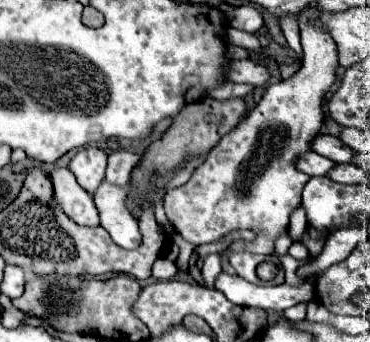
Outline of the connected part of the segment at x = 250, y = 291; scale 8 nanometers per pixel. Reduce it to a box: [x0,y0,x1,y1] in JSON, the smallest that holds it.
[215,272,315,312]

